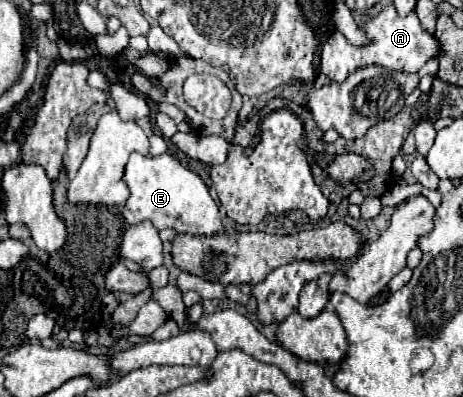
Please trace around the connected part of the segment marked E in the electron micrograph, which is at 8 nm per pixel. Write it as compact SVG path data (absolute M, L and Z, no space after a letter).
M133 152L125 166L123 182L131 190L131 196L121 210L127 224L139 224L143 220L151 220L157 230L173 228L179 234L193 234L193 236L211 236L223 228L219 208L211 198L207 184L195 172L181 166L181 162L169 154L143 156Z

